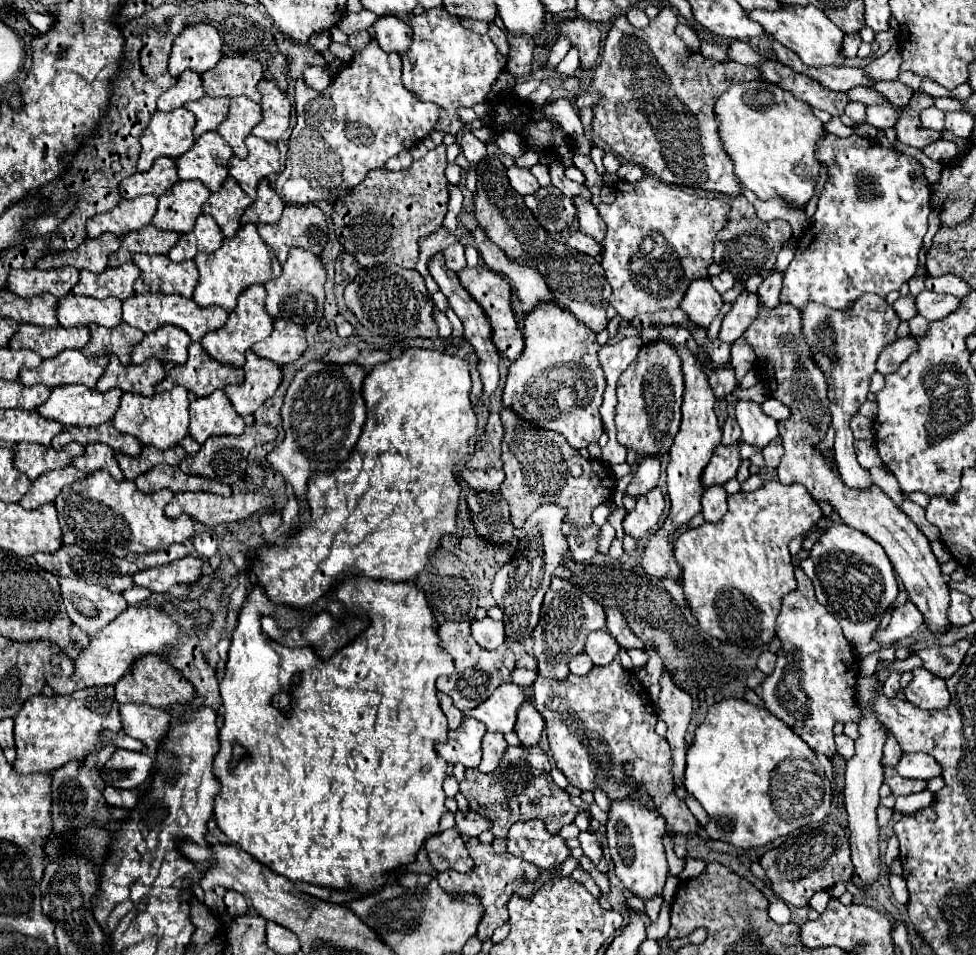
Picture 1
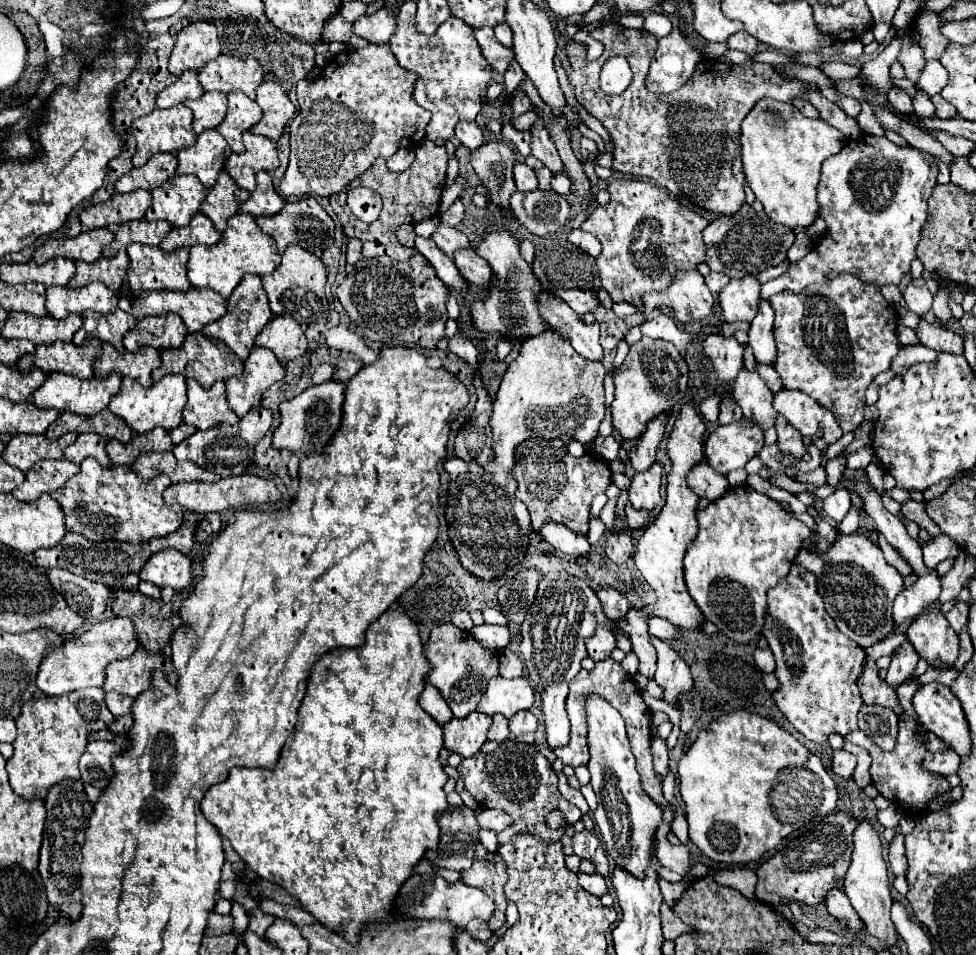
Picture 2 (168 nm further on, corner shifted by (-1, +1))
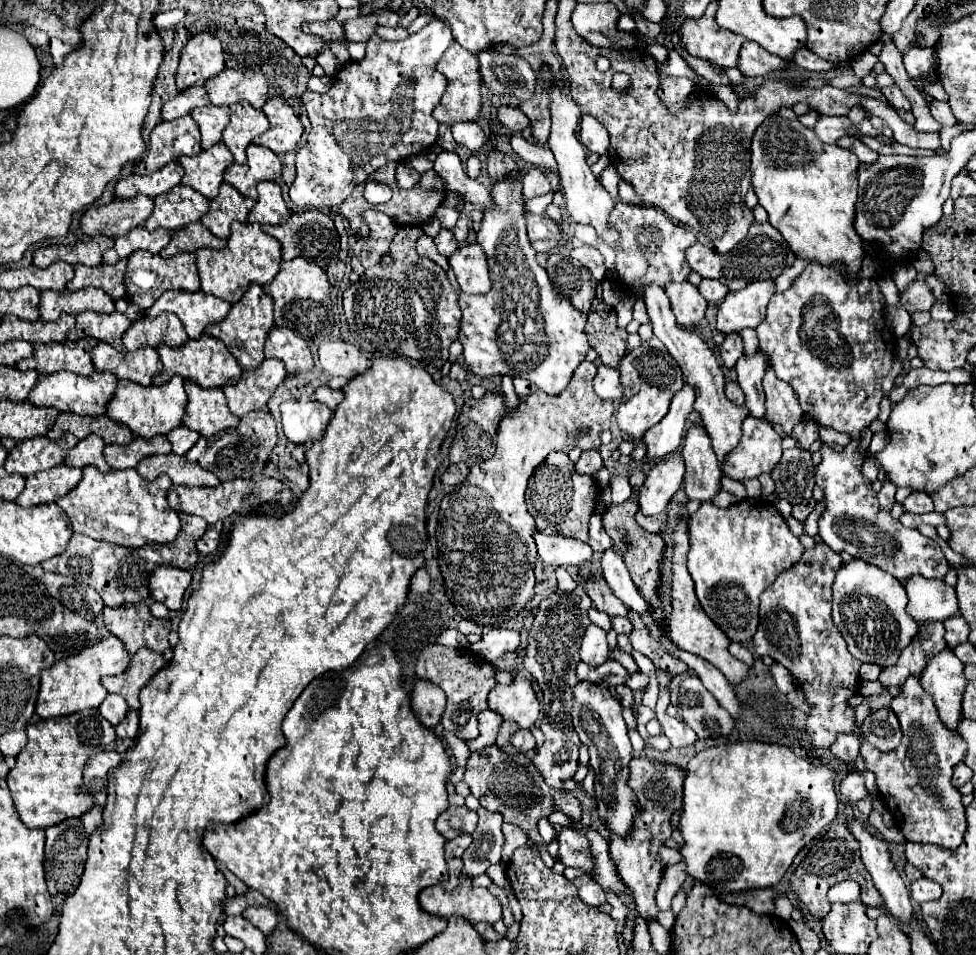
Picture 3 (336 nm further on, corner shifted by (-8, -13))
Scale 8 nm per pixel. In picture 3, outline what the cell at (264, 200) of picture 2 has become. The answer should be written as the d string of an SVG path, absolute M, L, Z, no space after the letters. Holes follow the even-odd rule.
M261 181L257 185L257 191L259 191L259 199L257 199L255 207L249 211L249 221L261 223L261 225L285 223L289 219L291 211L287 209L287 205L281 197L281 187L275 181Z

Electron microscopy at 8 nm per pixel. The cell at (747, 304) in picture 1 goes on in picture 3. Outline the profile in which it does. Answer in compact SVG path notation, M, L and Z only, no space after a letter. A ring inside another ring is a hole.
M769 279L751 283L751 285L747 285L741 291L729 293L723 299L723 303L719 303L719 309L717 309L717 329L721 333L741 333L747 327L757 327L765 319L765 309L767 309L767 303L769 303L773 293L775 293L775 285Z

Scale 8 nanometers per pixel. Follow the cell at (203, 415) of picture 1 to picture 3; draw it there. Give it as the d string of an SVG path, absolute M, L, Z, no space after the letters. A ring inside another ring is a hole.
M185 381L185 391L189 395L187 413L183 425L197 431L201 437L211 437L219 431L239 425L239 419L229 411L225 393L221 389L201 391L195 383Z

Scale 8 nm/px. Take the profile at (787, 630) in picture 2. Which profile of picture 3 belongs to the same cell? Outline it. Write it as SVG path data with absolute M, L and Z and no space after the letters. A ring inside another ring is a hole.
M823 541L817 543L813 549L807 549L797 567L791 567L789 571L781 573L775 579L775 583L761 593L761 623L757 635L753 637L755 653L765 653L773 657L777 663L787 667L789 673L795 677L799 689L805 695L807 705L811 707L805 715L805 733L811 737L811 743L817 749L829 749L841 733L851 733L857 739L861 739L861 731L855 719L855 707L849 703L849 699L855 697L859 691L861 663L849 655L845 639L841 637L837 627L833 627L831 621L831 585L841 565L841 555L835 553Z

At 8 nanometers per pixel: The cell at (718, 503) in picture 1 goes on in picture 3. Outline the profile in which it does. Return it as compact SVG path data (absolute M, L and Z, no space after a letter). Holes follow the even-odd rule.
M693 425L687 431L683 443L685 455L685 491L689 499L697 501L713 501L713 497L721 491L721 467L717 455L711 447L711 439L707 431L699 425Z

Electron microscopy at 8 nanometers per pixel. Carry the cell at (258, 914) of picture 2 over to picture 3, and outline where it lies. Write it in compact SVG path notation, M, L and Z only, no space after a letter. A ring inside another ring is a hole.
M249 907L243 911L243 917L247 921L251 921L259 931L263 931L265 935L269 935L275 927L277 927L277 921L279 921L279 915L277 911L273 909L265 909L265 907Z

